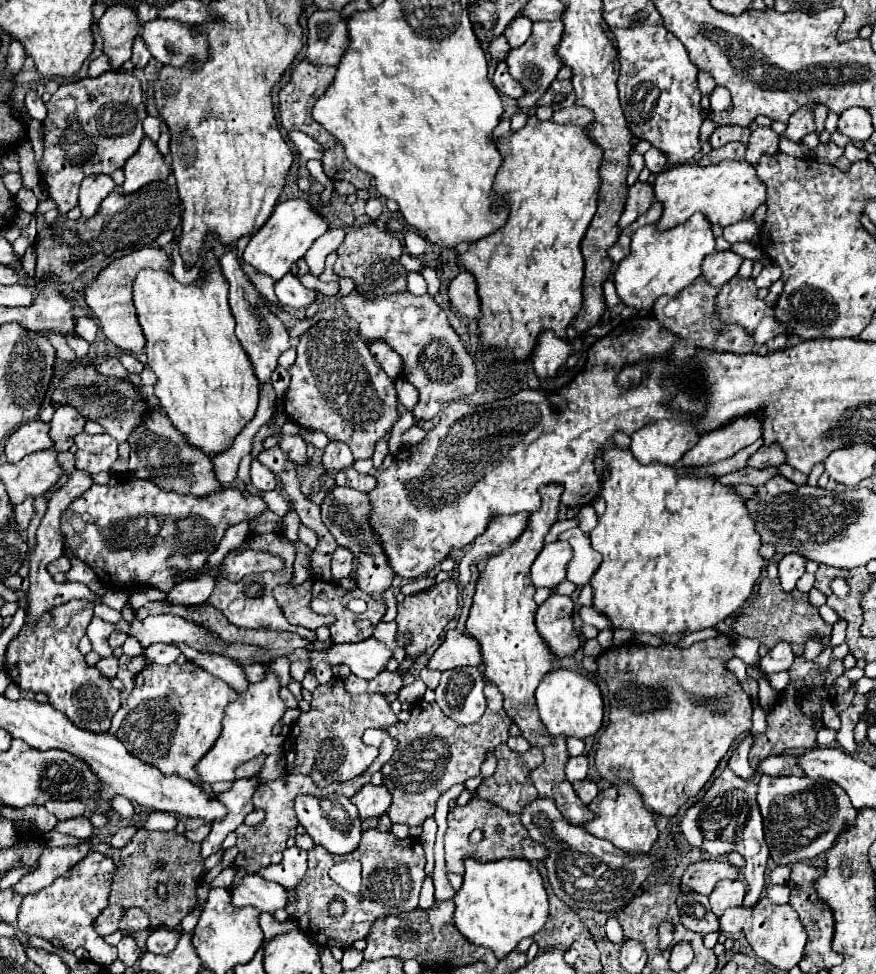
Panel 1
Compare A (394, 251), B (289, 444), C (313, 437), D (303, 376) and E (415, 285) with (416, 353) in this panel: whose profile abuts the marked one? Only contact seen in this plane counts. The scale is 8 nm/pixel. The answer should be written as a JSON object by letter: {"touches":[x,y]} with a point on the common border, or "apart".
{"A":{"touches":[378,297]},"B":"apart","C":"apart","D":{"touches":[362,337]},"E":{"touches":[416,294]}}

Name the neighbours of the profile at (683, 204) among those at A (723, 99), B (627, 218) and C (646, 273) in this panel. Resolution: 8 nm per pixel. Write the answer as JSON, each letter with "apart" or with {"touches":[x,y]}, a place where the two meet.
{"A":"apart","B":{"touches":[654,192]},"C":{"touches":[686,221]}}

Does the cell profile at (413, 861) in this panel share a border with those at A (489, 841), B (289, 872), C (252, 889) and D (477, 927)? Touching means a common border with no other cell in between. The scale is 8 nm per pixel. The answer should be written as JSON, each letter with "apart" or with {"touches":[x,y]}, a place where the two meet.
{"A":"apart","B":{"touches":[304,874]},"C":{"touches":[287,899]},"D":"apart"}

